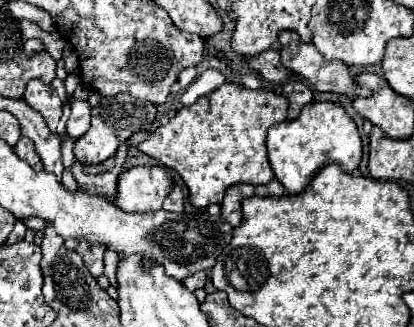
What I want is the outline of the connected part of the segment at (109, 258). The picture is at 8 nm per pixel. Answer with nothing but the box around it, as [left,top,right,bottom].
[104,250,118,286]

